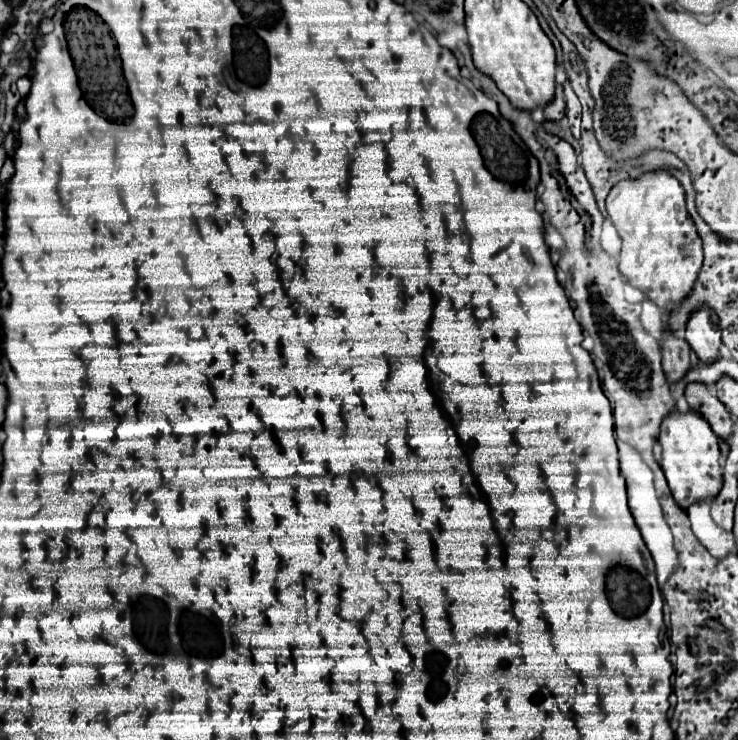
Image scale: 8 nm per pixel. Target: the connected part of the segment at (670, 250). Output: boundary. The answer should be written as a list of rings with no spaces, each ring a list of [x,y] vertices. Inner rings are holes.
[[[649,172],[637,180],[623,180],[619,182],[607,196],[607,212],[617,228],[623,248],[619,258],[619,270],[627,278],[627,282],[635,288],[639,288],[651,302],[655,302],[663,312],[671,314],[693,290],[697,272],[703,264],[703,248],[701,238],[695,230],[693,220],[687,214],[685,208],[685,194],[677,178],[669,176],[669,172]]]

